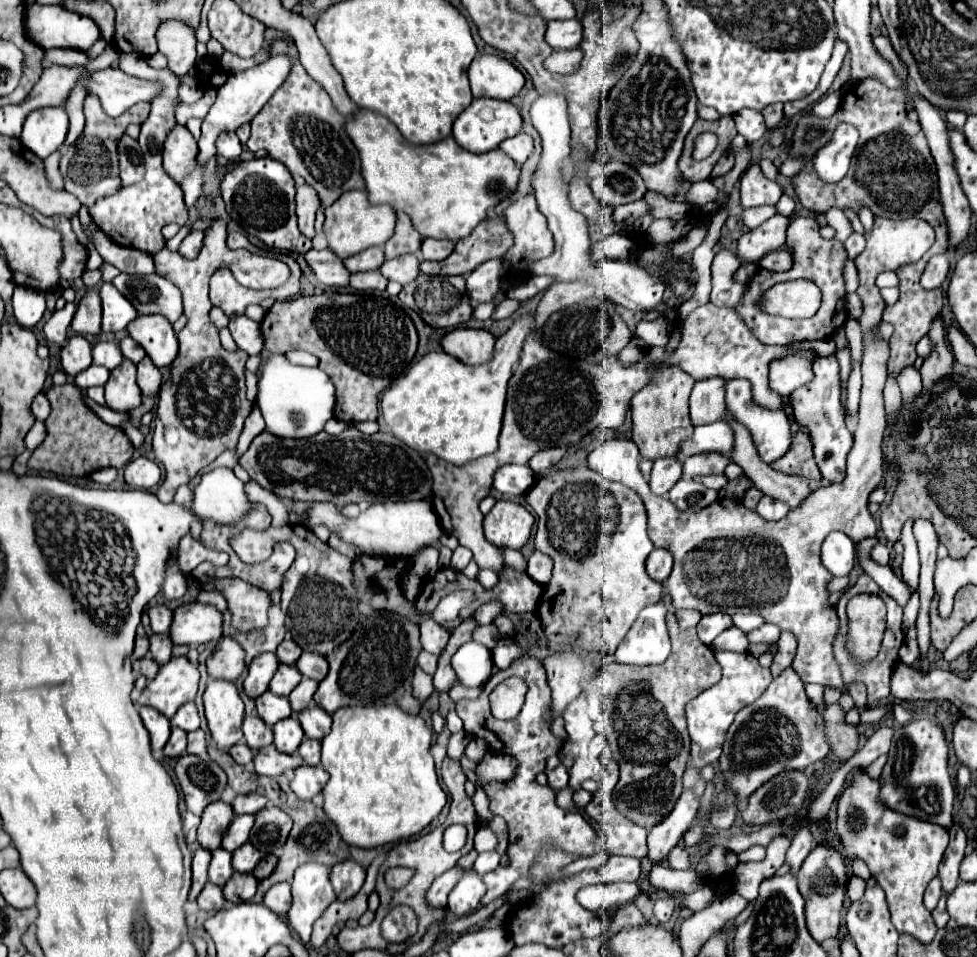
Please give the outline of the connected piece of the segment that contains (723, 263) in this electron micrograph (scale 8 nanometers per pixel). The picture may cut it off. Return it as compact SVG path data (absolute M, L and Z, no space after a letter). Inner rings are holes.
M721 245L721 251L715 255L711 273L713 273L713 291L711 303L717 307L735 307L743 293L743 283L733 281L733 273L739 269L741 261L727 247Z

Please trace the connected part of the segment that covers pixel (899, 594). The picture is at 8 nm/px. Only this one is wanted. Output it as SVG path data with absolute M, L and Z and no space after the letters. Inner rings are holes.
M869 537L869 539L863 539L857 543L859 565L889 597L893 597L901 607L905 607L905 603L909 599L909 587L893 573L893 569L889 565L879 565L871 559L871 551L877 543L879 543L877 537Z

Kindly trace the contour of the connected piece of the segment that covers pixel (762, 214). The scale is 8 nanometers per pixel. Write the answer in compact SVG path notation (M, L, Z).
M761 205L761 207L751 207L751 209L745 209L743 215L741 215L741 223L747 227L747 229L755 229L759 227L763 221L767 221L769 217L775 215L775 207L771 205Z

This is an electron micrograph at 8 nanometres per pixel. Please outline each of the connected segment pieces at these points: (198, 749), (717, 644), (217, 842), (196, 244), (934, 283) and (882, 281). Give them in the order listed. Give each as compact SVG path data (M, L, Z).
M197 729L197 731L189 733L189 749L187 749L187 753L193 753L193 755L205 755L207 753L207 741L205 741L203 729Z
M729 627L725 629L715 641L713 647L719 651L733 651L733 653L745 653L749 647L749 641L745 637L745 633L737 627Z
M215 801L211 803L203 815L201 815L201 825L197 829L197 841L203 849L215 851L221 847L221 837L225 833L225 829L229 827L231 819L233 819L233 807L223 803L223 801Z
M191 231L191 235L187 235L179 247L179 253L187 259L195 259L199 255L203 247L203 231Z
M935 255L929 259L923 277L921 277L921 285L925 289L935 289L941 287L943 281L947 279L949 273L949 257L947 255Z
M885 271L877 275L877 287L897 287L897 285L899 285L899 279L893 271Z

